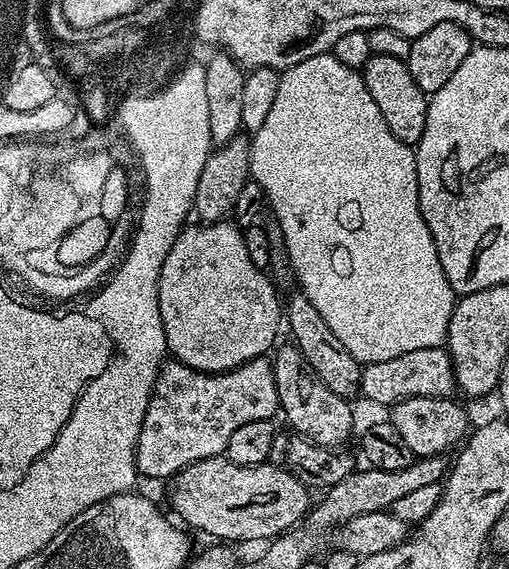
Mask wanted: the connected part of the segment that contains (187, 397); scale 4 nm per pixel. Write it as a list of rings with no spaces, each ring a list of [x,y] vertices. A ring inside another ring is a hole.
[[[266,356],[253,359],[224,373],[202,373],[193,367],[171,359],[159,370],[155,390],[143,419],[139,443],[135,448],[135,466],[147,477],[170,479],[185,467],[210,457],[222,457],[233,431],[250,421],[269,421],[280,412],[274,364]]]

